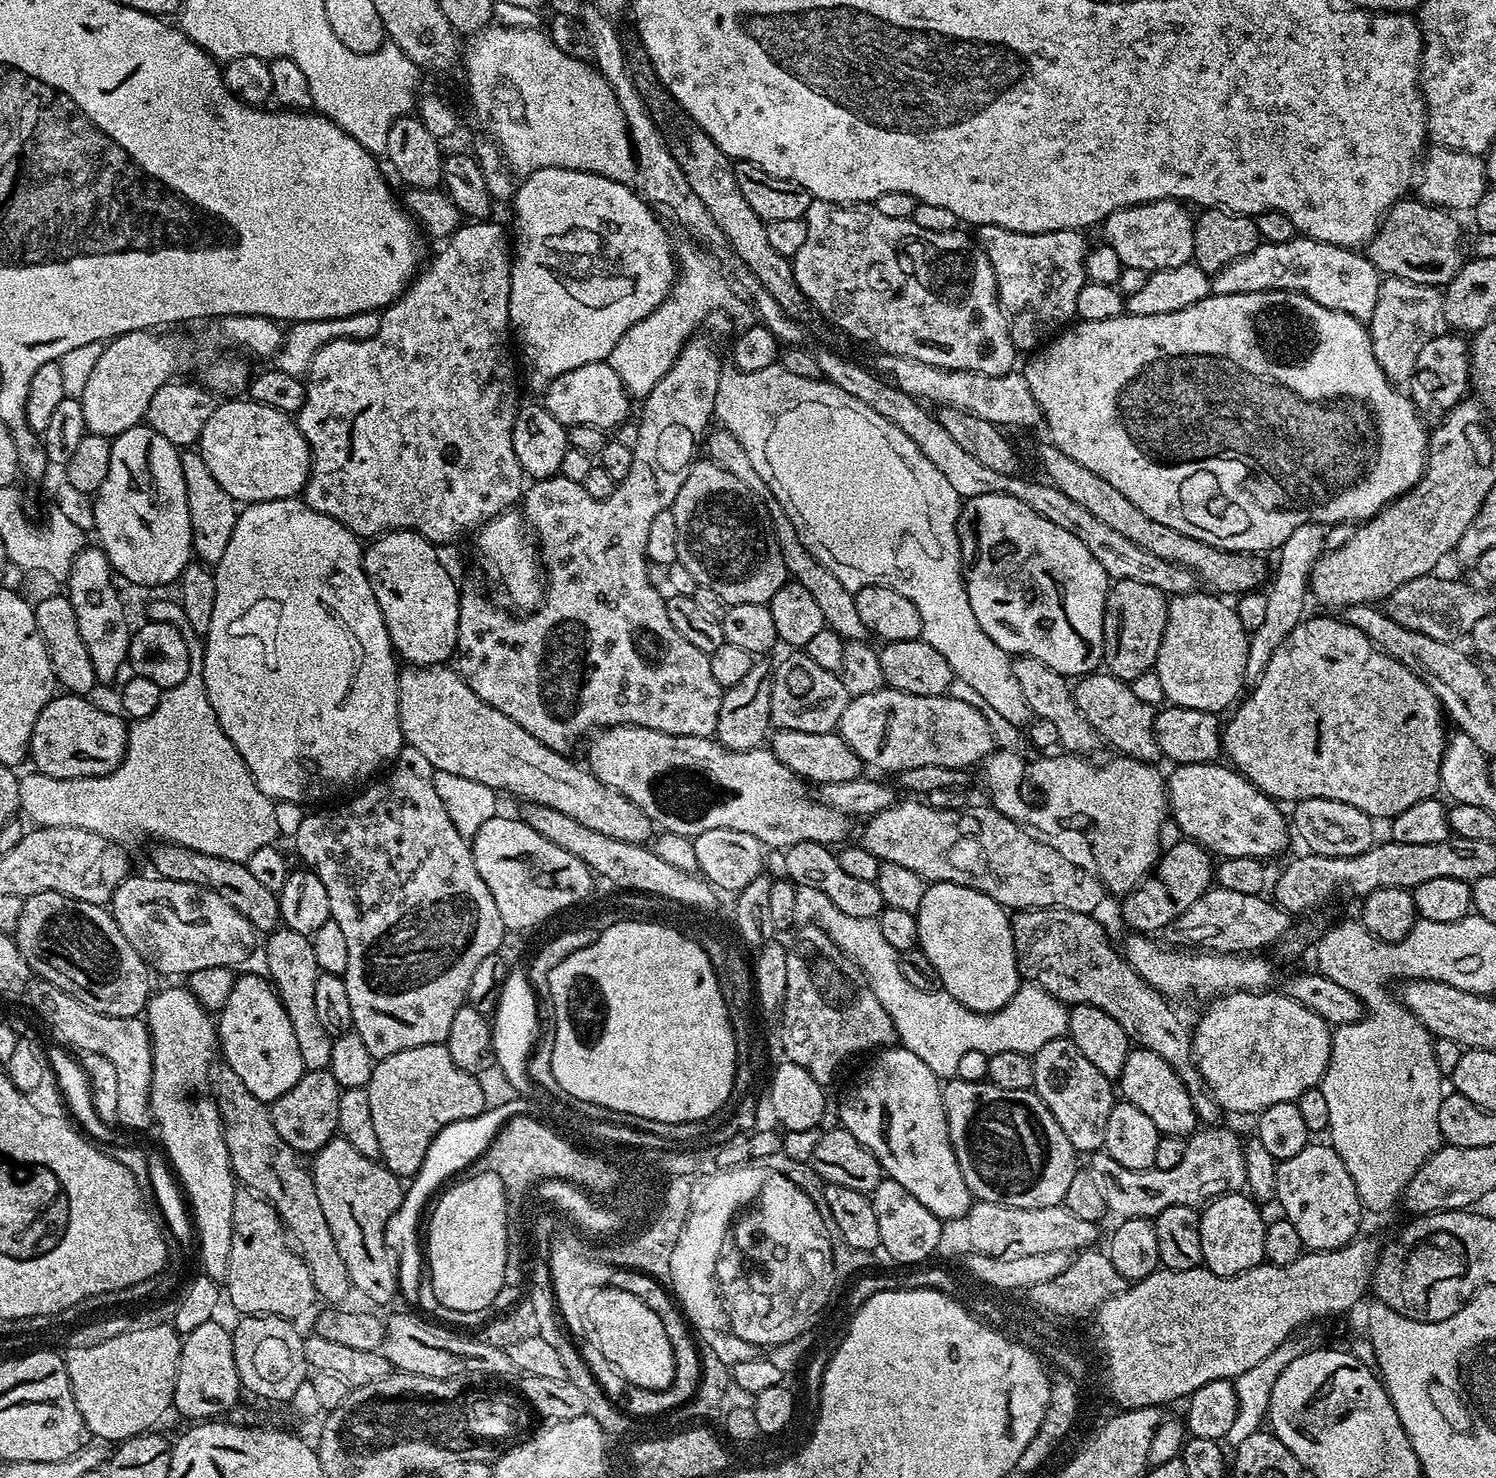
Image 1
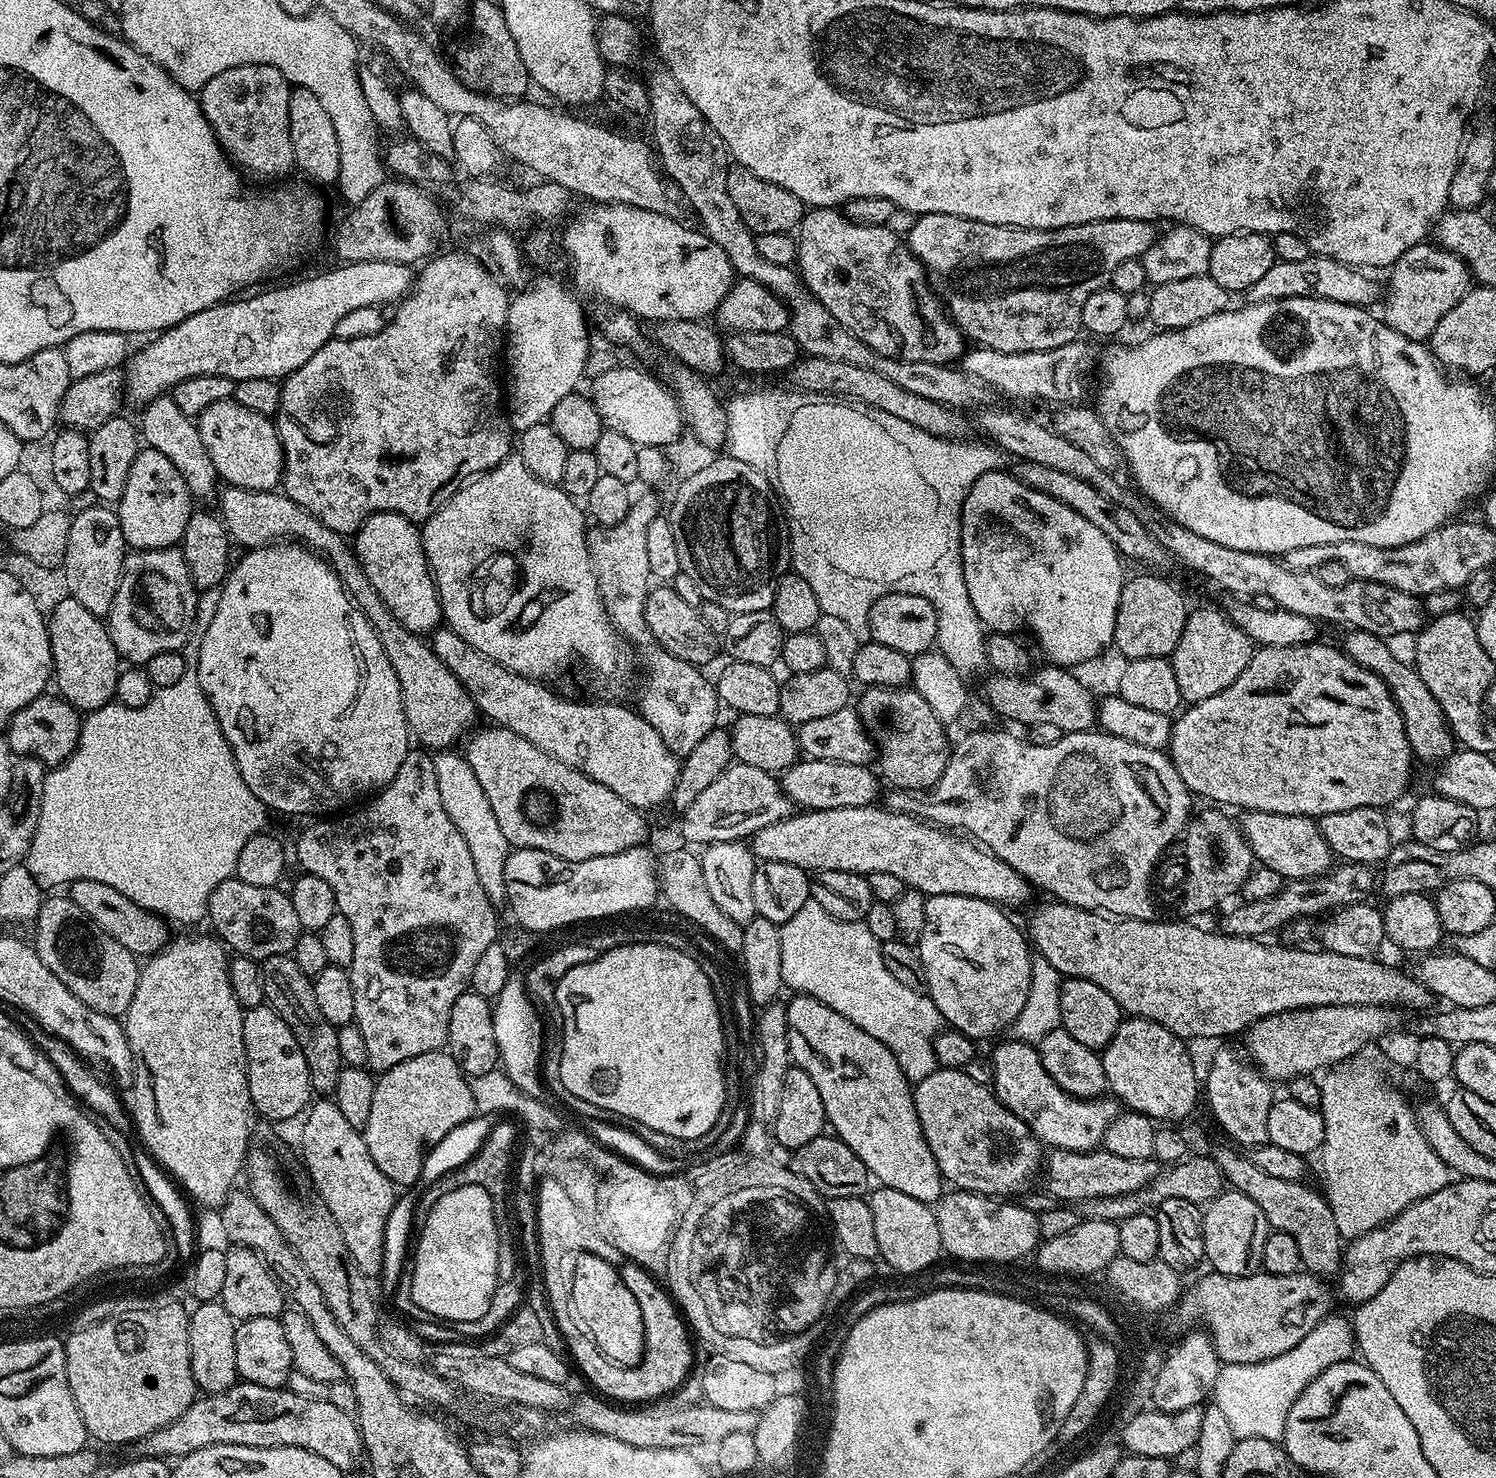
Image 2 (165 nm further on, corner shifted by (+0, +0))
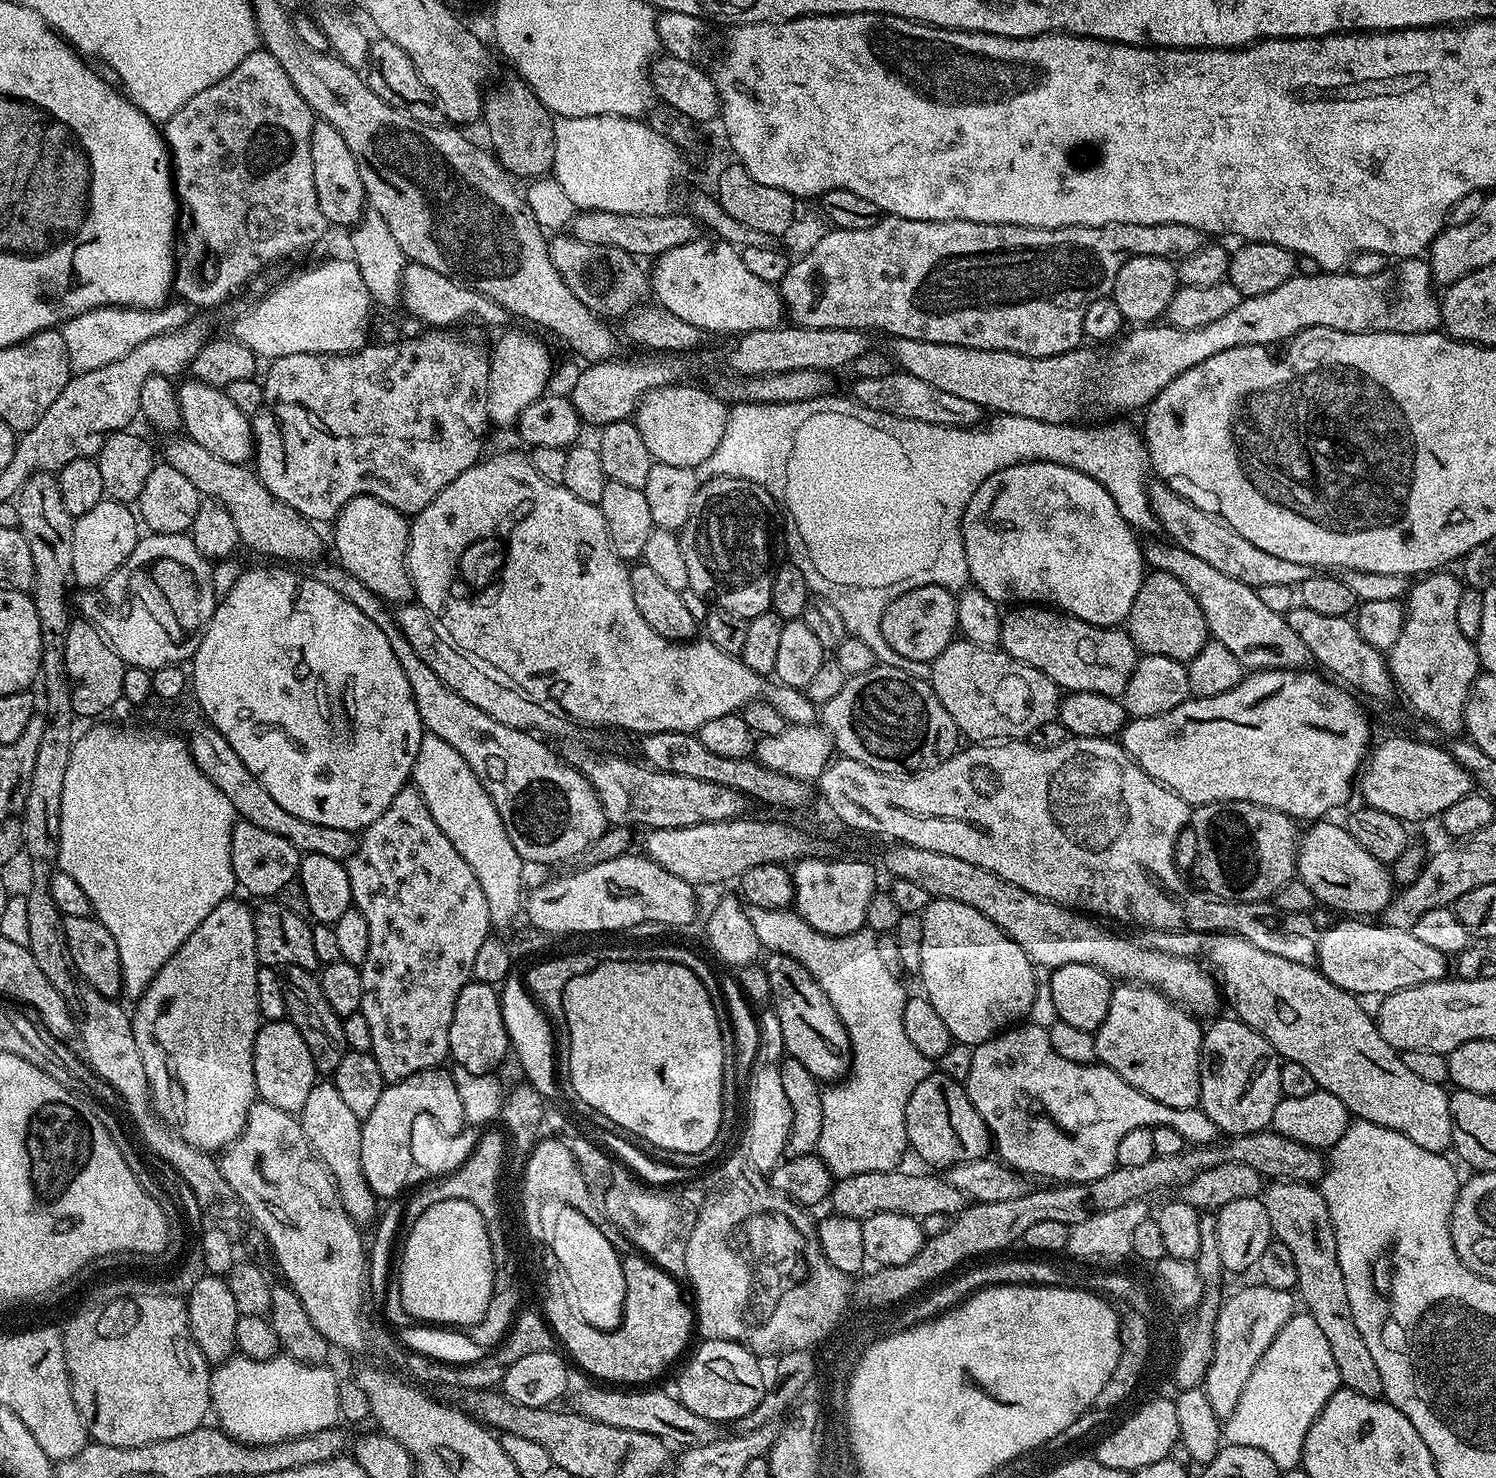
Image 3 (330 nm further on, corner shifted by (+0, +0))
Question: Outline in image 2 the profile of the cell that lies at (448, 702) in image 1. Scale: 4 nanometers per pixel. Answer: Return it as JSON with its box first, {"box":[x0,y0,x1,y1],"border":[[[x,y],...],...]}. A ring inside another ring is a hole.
{"box":[218,486,477,749],"border":[[[224,486],[219,489],[219,500],[218,515],[224,522],[224,528],[229,537],[244,549],[265,548],[273,542],[292,541],[311,548],[327,560],[338,582],[342,582],[342,590],[378,634],[378,642],[382,642],[382,650],[386,650],[386,658],[390,658],[390,666],[394,666],[394,674],[398,674],[408,731],[425,744],[421,744],[425,749],[451,749],[477,727],[476,704],[462,682],[458,682],[458,678],[450,674],[446,662],[442,662],[442,658],[434,654],[431,643],[423,635],[406,630],[406,626],[402,626],[402,622],[394,618],[386,602],[382,602],[378,590],[370,586],[366,570],[362,570],[353,545],[345,537],[330,530],[330,526],[322,526],[322,522],[318,522],[314,514],[302,510],[298,502],[294,502],[280,490],[263,492]]]}

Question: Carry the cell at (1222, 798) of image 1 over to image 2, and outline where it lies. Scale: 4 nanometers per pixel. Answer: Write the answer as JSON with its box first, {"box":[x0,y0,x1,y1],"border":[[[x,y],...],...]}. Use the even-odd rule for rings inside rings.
{"box":[1238,810,1333,881],"border":[[[1251,810],[1241,816],[1244,817],[1239,817],[1238,820],[1240,831],[1248,839],[1253,857],[1263,867],[1278,870],[1285,881],[1308,880],[1311,876],[1323,875],[1333,867],[1332,851],[1330,846],[1326,846],[1326,838],[1322,838],[1320,825],[1313,817]]]}

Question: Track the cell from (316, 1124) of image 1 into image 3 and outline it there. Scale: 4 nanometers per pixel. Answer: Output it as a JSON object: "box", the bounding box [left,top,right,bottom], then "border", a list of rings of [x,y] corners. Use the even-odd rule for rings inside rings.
{"box":[282,964,349,1073],"border":[[[289,964],[283,969],[282,979],[286,1018],[296,1027],[298,1034],[302,1034],[302,1042],[306,1042],[310,1058],[314,1058],[317,1073],[335,1073],[338,1062],[342,1062],[344,1053],[349,1051],[343,1019],[334,1010],[330,1010],[330,1002],[326,1002],[326,994],[322,994],[319,979],[309,969]]]}

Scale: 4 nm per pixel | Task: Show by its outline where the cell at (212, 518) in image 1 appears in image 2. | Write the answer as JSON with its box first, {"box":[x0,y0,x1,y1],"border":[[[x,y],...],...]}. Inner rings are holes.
{"box":[138,394,218,501],"border":[[[170,394],[155,396],[148,404],[143,405],[144,412],[138,419],[138,431],[143,443],[147,447],[158,450],[158,454],[166,454],[170,462],[174,462],[174,470],[182,474],[182,482],[186,482],[188,492],[193,501],[208,500],[217,495],[218,477],[214,470],[214,461],[210,459],[210,453],[206,445],[202,443],[202,434],[197,421],[193,417],[182,414],[178,402]]]}

